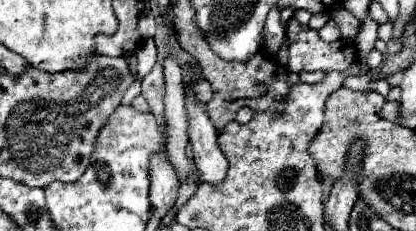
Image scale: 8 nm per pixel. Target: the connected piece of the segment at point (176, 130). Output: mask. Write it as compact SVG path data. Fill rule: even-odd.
M169 57L165 61L165 121L167 121L167 131L169 131L169 141L167 141L167 153L169 153L169 159L179 175L179 197L177 197L177 203L175 203L175 213L195 195L197 191L197 183L191 181L191 175L195 173L195 165L193 165L193 159L187 157L185 153L185 147L187 147L187 111L185 111L185 103L183 103L183 69L179 67L179 63Z

